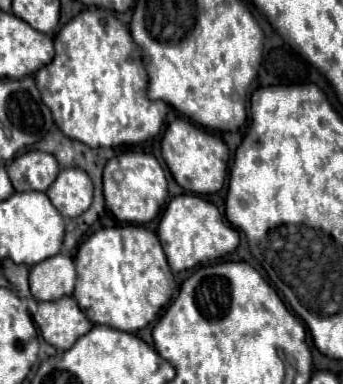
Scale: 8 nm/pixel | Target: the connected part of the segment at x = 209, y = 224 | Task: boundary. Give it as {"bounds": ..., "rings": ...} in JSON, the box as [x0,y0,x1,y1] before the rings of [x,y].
{"bounds":[158,195,240,273],"rings":[[[178,195],[168,203],[168,207],[160,219],[158,239],[164,247],[170,269],[174,273],[194,269],[194,267],[200,267],[206,263],[214,263],[214,261],[230,255],[240,243],[236,229],[222,219],[220,211],[210,201],[206,201],[198,195]]]}

